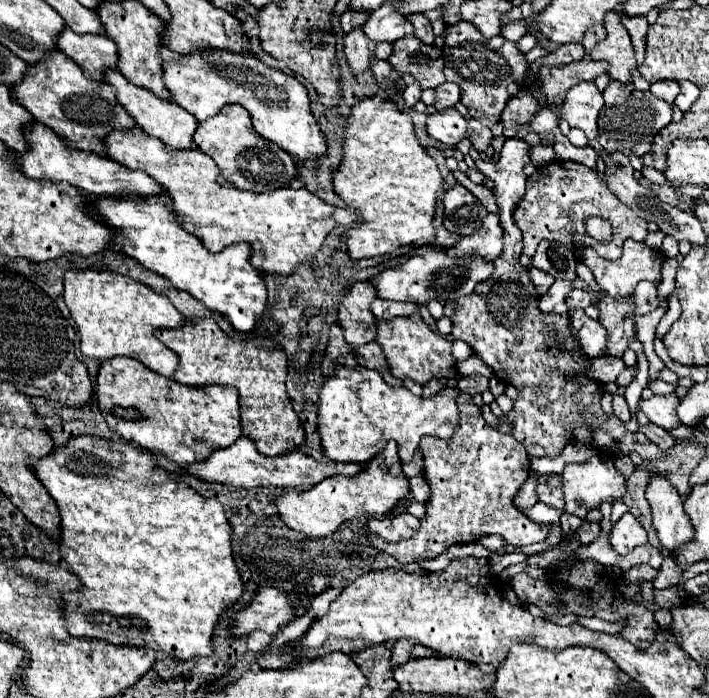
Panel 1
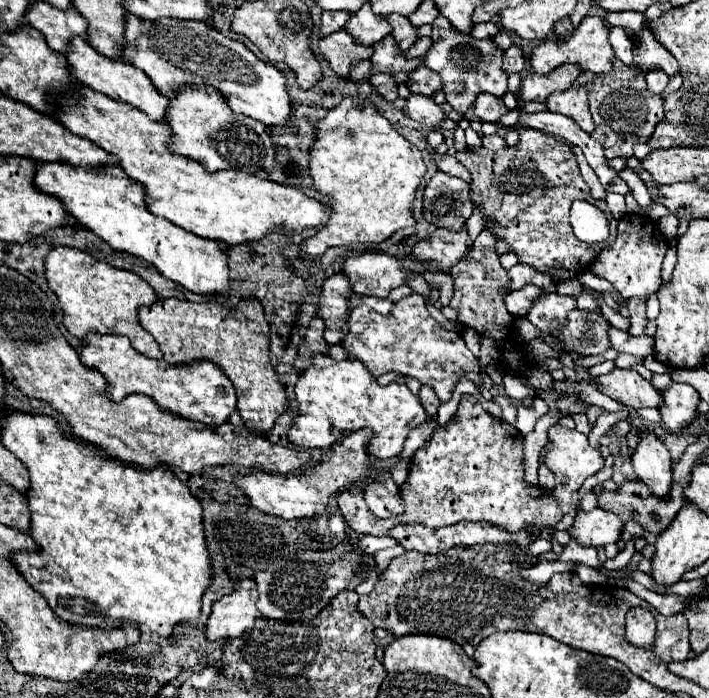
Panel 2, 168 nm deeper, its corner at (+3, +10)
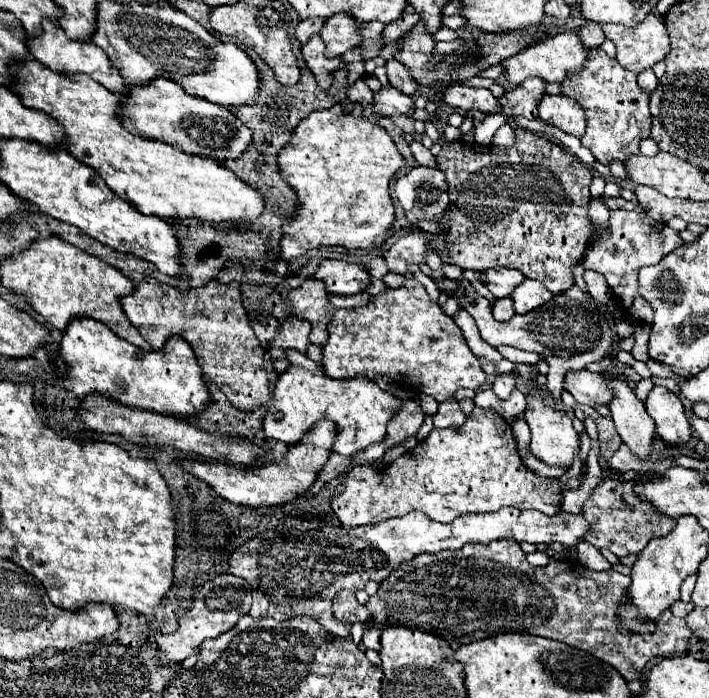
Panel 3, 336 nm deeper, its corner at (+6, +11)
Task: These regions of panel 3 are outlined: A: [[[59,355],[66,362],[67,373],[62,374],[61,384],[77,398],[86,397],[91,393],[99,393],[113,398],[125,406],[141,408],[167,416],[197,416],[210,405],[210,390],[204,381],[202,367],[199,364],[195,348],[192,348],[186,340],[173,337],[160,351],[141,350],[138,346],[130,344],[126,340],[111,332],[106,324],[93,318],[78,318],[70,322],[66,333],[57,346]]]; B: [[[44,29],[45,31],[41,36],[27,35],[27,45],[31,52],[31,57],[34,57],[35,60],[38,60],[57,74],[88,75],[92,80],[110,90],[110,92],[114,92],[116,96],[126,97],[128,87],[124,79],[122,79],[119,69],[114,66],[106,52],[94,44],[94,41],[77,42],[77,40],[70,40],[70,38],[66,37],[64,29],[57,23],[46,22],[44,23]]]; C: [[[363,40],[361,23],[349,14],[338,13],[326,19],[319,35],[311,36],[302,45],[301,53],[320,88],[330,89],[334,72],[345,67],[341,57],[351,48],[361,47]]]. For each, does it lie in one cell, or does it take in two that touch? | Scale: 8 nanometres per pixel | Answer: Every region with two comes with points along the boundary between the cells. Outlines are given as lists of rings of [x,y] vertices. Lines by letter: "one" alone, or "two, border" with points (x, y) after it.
A: one
B: one
C: two, border (319, 35), (325, 44), (324, 52), (329, 56), (340, 57)

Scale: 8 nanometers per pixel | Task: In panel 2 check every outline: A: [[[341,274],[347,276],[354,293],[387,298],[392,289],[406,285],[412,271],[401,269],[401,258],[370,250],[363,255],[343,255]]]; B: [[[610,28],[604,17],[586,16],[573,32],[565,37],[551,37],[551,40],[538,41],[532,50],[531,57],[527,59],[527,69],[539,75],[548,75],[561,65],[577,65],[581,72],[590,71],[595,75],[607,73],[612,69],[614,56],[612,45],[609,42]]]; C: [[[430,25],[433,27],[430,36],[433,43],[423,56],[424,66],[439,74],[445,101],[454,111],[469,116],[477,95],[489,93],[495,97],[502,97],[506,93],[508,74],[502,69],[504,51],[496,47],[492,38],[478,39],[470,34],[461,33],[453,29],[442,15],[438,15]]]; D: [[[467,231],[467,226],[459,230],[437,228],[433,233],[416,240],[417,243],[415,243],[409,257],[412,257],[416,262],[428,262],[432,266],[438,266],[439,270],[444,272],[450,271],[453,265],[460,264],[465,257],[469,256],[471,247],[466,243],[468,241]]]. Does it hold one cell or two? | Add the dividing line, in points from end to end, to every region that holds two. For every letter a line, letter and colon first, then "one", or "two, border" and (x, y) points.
A: one
B: one
C: one
D: one

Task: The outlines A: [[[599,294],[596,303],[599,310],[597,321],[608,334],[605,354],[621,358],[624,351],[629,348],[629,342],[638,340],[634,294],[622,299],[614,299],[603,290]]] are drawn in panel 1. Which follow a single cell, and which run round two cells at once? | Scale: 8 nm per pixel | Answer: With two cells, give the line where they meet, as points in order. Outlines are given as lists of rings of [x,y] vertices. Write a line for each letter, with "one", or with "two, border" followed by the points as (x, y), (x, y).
A: one

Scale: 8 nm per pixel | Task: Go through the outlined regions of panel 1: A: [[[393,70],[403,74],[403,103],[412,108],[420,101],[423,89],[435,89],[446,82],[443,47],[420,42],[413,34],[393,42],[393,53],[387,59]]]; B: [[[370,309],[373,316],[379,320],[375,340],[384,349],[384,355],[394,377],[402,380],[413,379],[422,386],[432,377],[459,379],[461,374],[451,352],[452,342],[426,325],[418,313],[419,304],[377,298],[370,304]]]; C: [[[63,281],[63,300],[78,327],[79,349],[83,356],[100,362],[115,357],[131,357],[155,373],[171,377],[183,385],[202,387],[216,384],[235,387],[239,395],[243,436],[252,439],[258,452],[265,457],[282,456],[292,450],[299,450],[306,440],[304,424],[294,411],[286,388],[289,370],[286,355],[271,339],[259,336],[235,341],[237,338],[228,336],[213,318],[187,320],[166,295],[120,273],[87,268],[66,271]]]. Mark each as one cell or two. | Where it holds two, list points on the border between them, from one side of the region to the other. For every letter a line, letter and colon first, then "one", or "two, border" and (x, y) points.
A: two, border (403, 74), (410, 74), (423, 88)
B: two, border (417, 312), (398, 316), (379, 320)
C: two, border (187, 320), (175, 328), (159, 328), (154, 333), (179, 359), (173, 377)

